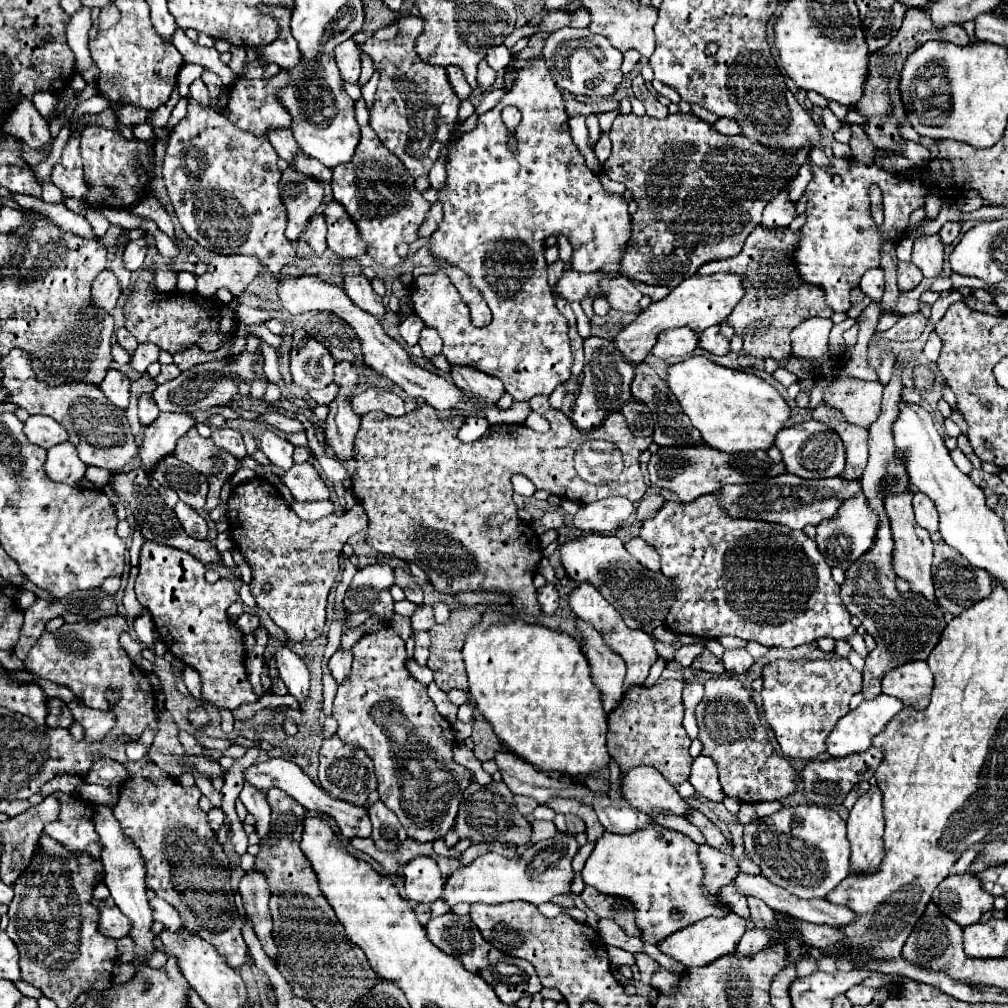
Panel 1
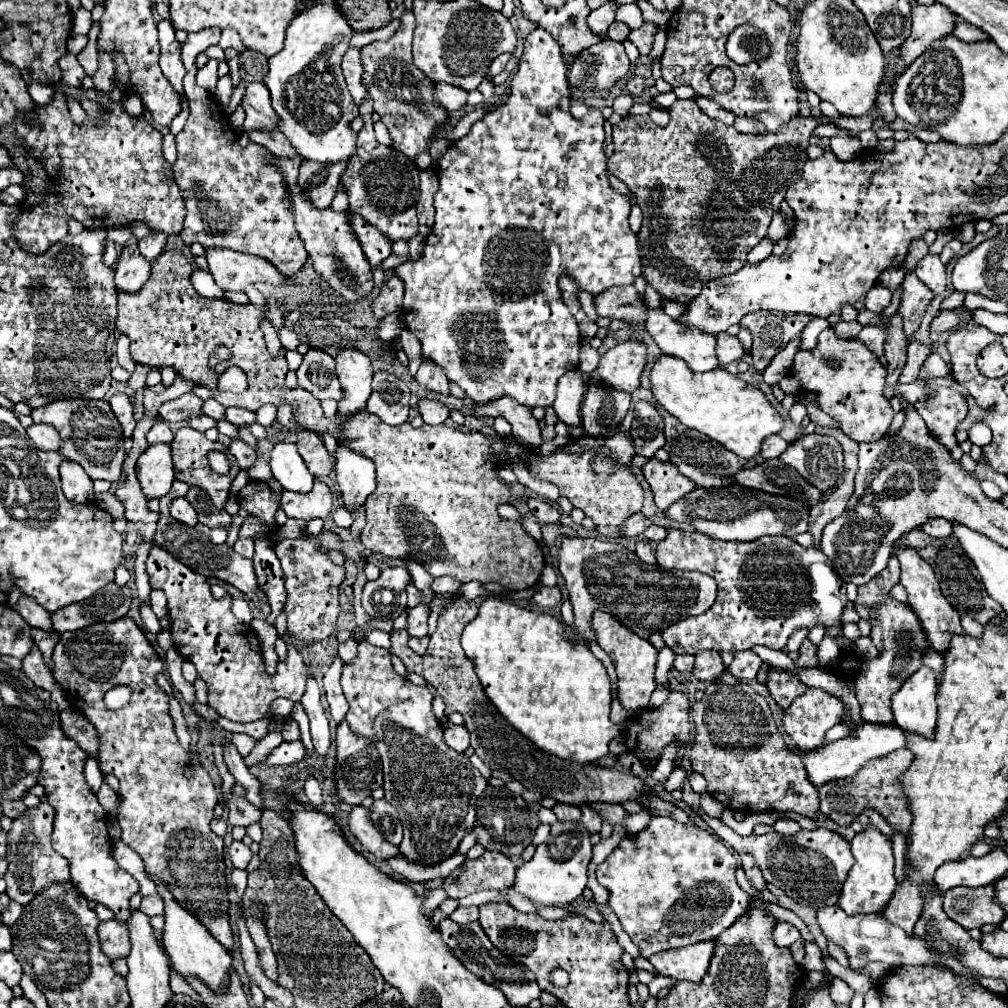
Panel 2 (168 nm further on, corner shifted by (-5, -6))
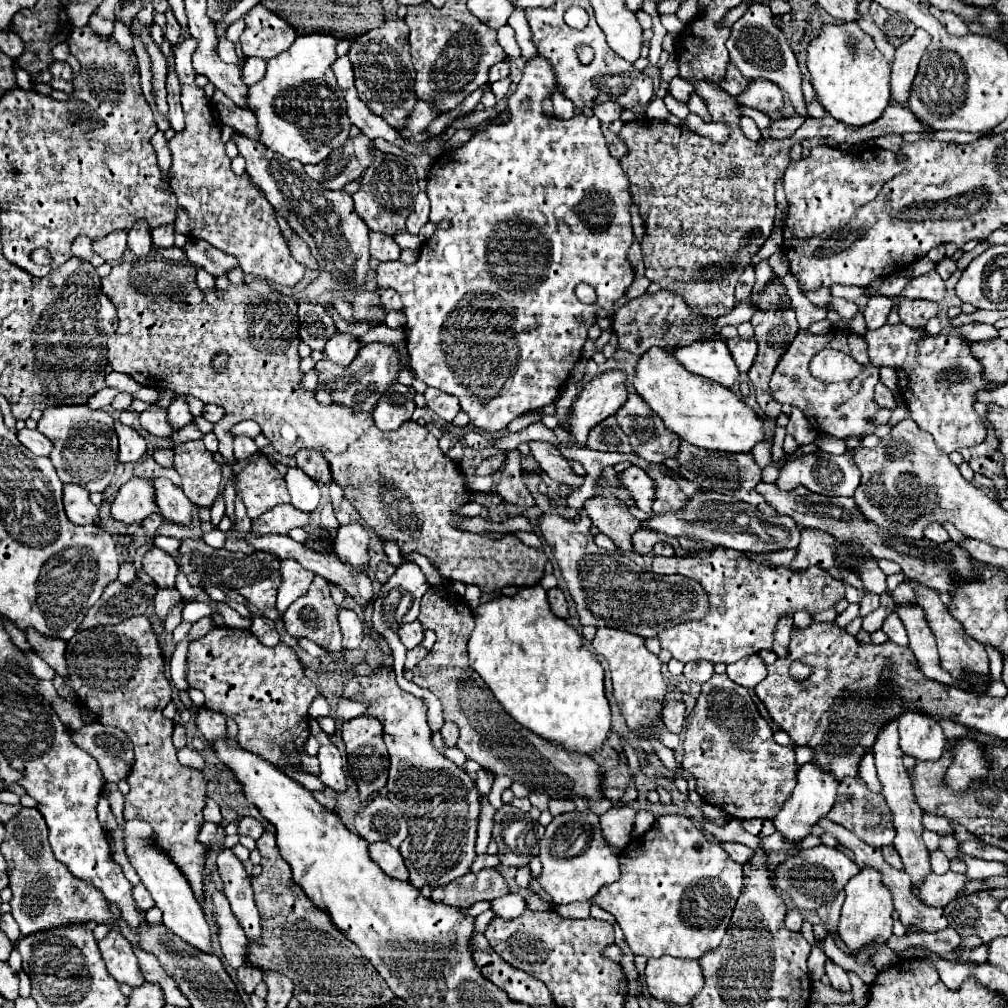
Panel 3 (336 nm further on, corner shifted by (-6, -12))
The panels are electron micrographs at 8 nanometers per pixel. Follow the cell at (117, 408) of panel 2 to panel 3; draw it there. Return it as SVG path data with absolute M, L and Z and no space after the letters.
M116 421L116 435L120 439L120 451L118 451L118 461L122 463L136 463L148 453L148 443L144 437L138 435L136 429L122 425Z

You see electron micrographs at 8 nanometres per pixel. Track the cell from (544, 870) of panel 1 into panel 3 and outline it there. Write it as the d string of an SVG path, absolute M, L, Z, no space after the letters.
M570 811L554 817L540 841L540 861L544 869L540 883L560 905L592 899L604 885L620 879L618 855L606 843L600 829L600 817L592 811Z

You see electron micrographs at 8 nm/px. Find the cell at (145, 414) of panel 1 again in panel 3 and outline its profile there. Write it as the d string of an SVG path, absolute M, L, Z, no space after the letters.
M158 449L158 451L152 453L152 459L154 459L160 467L172 467L174 455L172 455L172 449Z

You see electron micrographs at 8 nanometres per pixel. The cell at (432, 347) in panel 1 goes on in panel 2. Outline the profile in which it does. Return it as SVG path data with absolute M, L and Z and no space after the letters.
M425 359L425 361L421 363L415 379L417 379L423 387L427 387L427 389L431 389L431 391L437 391L437 393L443 393L443 395L449 393L449 387L447 387L449 379L447 379L447 375L445 375L445 369L441 369L439 365L435 365L431 359Z

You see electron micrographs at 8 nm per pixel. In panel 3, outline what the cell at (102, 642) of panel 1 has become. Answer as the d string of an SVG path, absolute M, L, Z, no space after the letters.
M130 617L118 625L98 625L92 629L82 629L74 639L70 639L66 649L66 665L70 671L70 677L66 679L66 685L74 689L78 703L96 715L98 721L104 725L112 725L122 729L132 745L134 745L134 767L130 771L130 777L126 779L130 785L130 793L126 795L126 807L124 817L126 819L148 819L156 833L156 843L174 859L174 863L182 869L186 879L190 881L196 899L202 901L202 875L204 875L204 855L206 847L196 841L198 831L204 823L202 819L202 807L206 799L206 777L200 771L194 771L190 767L184 767L176 759L176 749L172 745L172 731L174 723L162 715L162 709L172 701L172 685L168 677L164 675L164 659L160 653L158 637L148 621L148 617Z

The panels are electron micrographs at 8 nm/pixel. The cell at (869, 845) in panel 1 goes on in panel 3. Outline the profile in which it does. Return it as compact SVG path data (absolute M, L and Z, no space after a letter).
M864 867L846 885L846 901L842 905L842 915L838 923L838 935L848 945L848 949L858 951L868 943L888 941L892 937L892 895L882 887L878 871Z

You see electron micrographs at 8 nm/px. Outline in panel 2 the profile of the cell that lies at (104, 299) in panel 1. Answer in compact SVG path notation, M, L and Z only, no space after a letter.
M129 239L119 255L115 269L115 285L123 293L137 293L151 275L151 265L137 253L137 239Z

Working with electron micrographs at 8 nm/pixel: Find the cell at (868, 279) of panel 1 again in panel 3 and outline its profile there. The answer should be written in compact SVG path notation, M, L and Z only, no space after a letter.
M870 297L868 305L864 309L866 327L868 329L880 329L886 323L886 319L888 319L892 303L894 303L892 297Z

